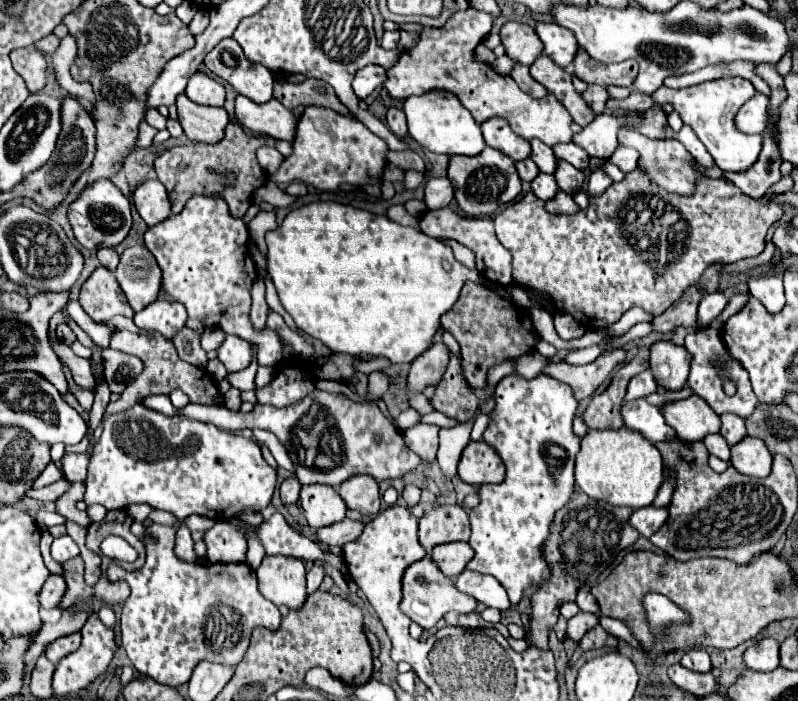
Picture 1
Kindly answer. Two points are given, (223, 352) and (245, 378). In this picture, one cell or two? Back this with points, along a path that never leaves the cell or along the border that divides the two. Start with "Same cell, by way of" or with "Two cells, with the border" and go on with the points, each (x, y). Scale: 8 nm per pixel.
Two cells, with the border (229, 374), (243, 371), (244, 369), (247, 369), (250, 366), (250, 363), (253, 359), (253, 355), (255, 354), (253, 353), (251, 344)

